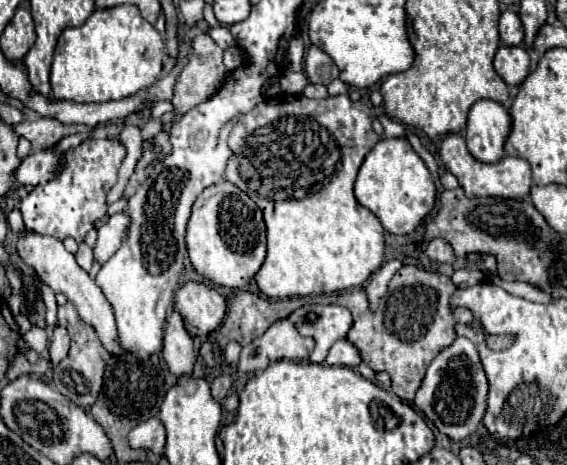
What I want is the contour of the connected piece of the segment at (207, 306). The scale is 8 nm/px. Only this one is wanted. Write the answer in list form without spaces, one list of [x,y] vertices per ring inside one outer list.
[[[185,282],[175,292],[175,310],[181,314],[191,336],[207,338],[221,326],[227,312],[227,302],[209,284]]]

